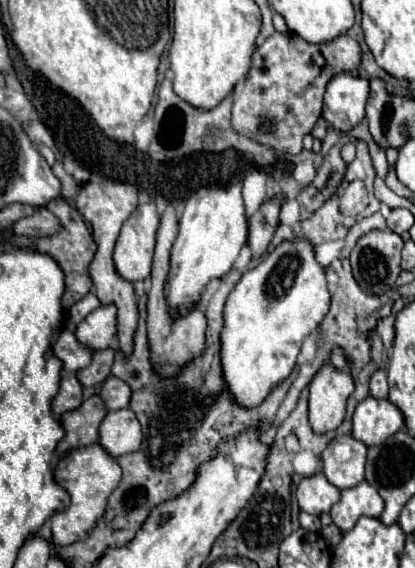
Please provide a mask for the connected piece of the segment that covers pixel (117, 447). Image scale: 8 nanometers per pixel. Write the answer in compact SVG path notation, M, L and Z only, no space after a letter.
M131 409L109 411L99 427L99 443L113 455L133 453L141 445L141 425Z

